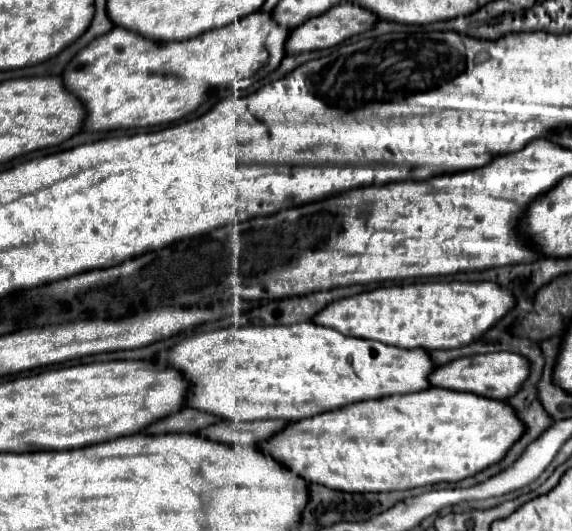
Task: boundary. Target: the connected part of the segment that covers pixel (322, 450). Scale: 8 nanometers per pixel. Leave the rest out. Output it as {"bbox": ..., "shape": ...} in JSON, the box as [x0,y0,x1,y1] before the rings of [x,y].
{"bbox":[259,387,525,493],"shape":[[[431,387],[409,395],[391,395],[389,399],[353,403],[353,407],[341,407],[341,411],[327,411],[325,415],[315,415],[313,419],[289,423],[285,431],[273,435],[273,439],[261,443],[259,447],[293,473],[311,479],[311,483],[347,493],[381,493],[407,491],[441,481],[455,483],[473,477],[499,463],[523,433],[525,423],[517,419],[517,411],[513,411],[509,403],[483,395]]]}

